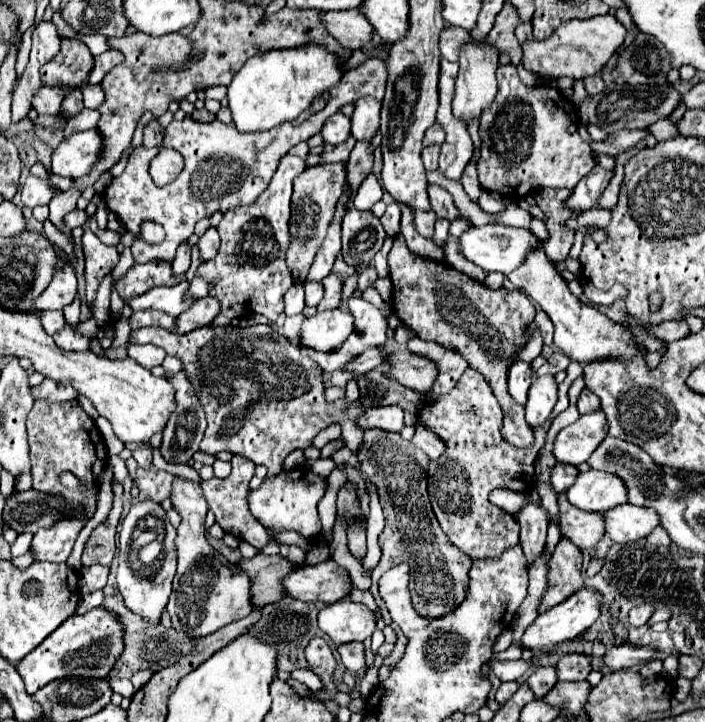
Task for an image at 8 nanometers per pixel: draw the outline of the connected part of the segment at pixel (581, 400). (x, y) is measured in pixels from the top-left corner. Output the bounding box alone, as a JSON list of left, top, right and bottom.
[577,388,599,414]

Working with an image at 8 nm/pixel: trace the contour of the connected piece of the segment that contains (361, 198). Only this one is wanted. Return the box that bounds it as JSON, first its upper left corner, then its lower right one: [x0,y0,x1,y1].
[353,174,383,210]

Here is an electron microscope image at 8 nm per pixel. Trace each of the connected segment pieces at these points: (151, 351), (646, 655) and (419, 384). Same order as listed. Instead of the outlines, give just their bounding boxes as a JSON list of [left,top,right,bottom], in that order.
[[129,344,165,368],[601,644,651,670],[391,346,439,394]]

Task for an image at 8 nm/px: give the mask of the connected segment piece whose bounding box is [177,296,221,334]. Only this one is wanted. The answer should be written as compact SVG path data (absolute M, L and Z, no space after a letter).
M213 296L201 298L193 308L189 308L183 314L179 314L179 328L177 328L177 332L179 334L187 334L187 332L191 332L195 328L209 326L217 318L219 310L221 310L221 304L219 304L217 298L213 298Z

